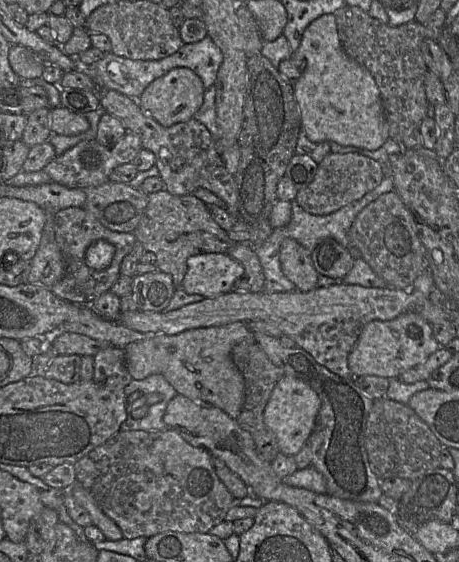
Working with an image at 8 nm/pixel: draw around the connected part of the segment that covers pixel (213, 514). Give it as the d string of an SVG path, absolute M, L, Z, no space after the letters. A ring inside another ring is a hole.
M171 429L164 431L120 430L107 442L95 448L89 454L77 461L74 464L74 469L77 482L79 482L94 497L102 511L118 525L124 537L128 539L135 539L138 537L150 538L167 531L209 533L214 526L225 520L230 508L239 505L239 501L233 497L216 474L212 464L211 454L202 447L192 446L178 432Z

